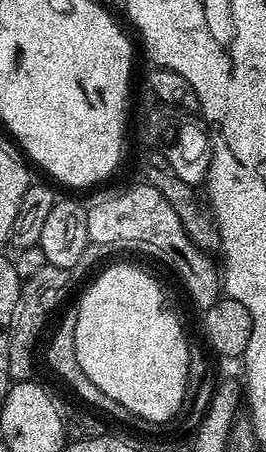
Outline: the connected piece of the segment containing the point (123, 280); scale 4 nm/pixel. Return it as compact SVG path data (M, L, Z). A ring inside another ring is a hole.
M135 265L109 266L84 291L83 298L77 302L76 353L81 370L100 391L141 419L167 423L178 415L187 397L187 372L191 354L189 340L183 334L178 319L167 310L158 283Z

